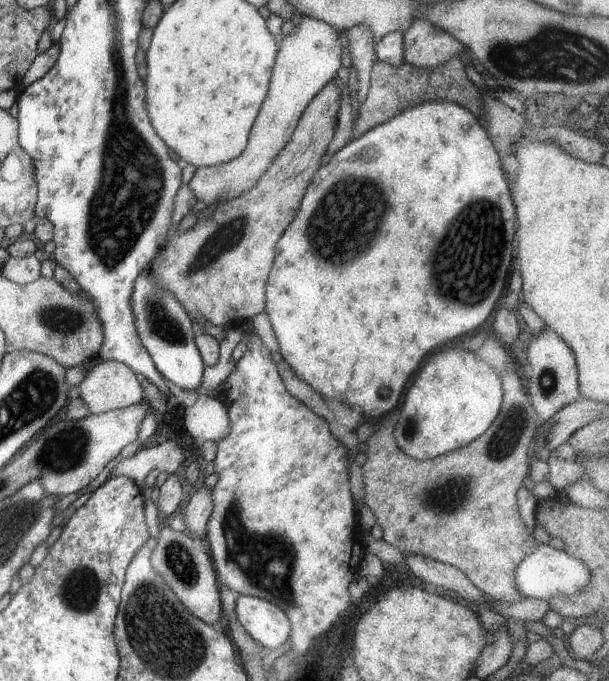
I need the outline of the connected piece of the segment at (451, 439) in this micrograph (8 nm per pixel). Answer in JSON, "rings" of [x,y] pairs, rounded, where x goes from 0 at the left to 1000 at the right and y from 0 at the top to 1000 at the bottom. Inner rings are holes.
{"rings":[[[739,511],[716,517],[667,576],[660,605],[647,620],[652,655],[668,670],[700,677],[773,652],[814,617],[824,584],[823,555],[782,514]]]}

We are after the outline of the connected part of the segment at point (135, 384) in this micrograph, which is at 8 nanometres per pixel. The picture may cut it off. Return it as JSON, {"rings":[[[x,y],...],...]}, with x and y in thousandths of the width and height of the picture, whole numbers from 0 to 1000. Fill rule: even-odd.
{"rings":[[[169,530],[128,564],[148,609],[223,596],[236,589],[230,554],[195,530]]]}

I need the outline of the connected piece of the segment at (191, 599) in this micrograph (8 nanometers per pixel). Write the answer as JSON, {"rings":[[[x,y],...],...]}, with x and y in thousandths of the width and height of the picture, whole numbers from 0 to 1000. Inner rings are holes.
{"rings":[[[266,771],[246,825],[253,837],[276,858],[276,863],[292,875],[319,906],[338,913],[343,919],[356,919],[366,900],[361,860],[342,803],[333,793],[314,790],[305,781],[289,781],[281,774]]]}

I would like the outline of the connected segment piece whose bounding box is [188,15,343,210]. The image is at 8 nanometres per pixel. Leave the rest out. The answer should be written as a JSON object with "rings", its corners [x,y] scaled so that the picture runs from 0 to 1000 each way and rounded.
{"rings":[[[496,22],[493,35],[486,35],[473,51],[466,51],[466,57],[456,63],[440,138],[414,185],[406,217],[388,233],[368,241],[323,247],[309,269],[322,286],[328,308],[345,305],[351,297],[371,297],[407,282],[407,276],[420,270],[437,247],[443,247],[450,232],[476,207],[499,159],[555,107],[563,73],[557,50],[548,38]]]}

